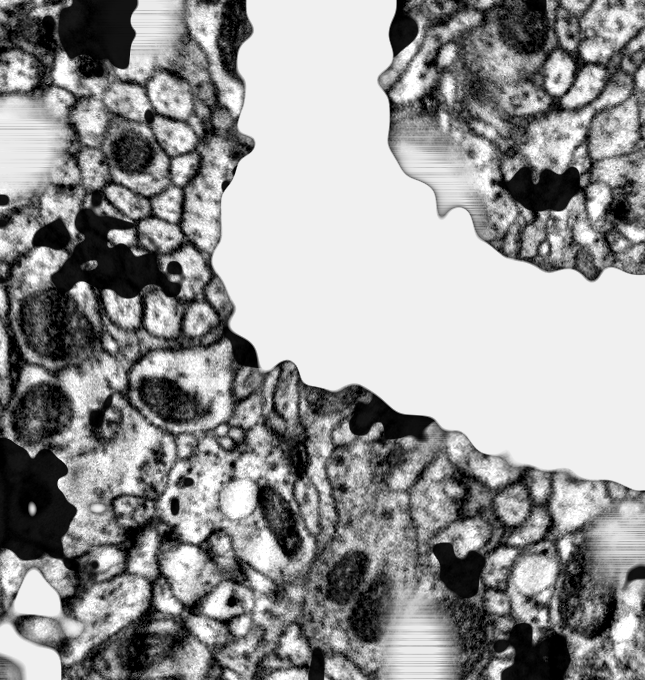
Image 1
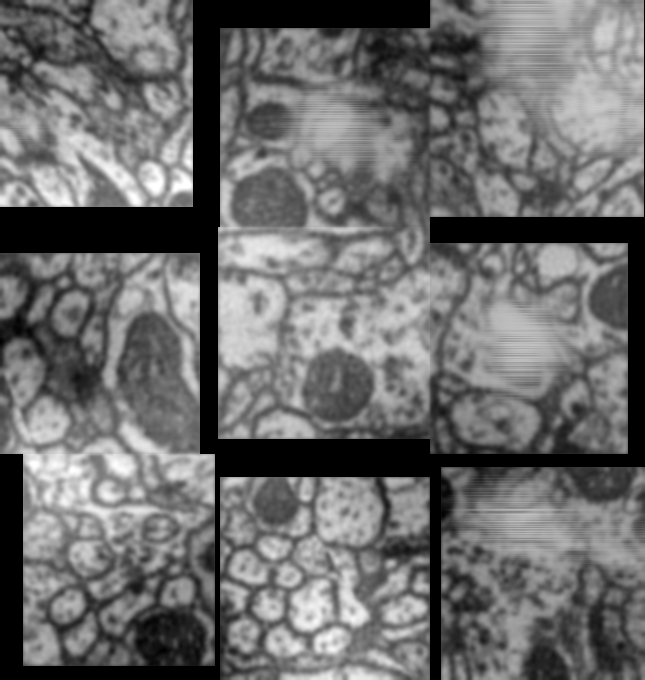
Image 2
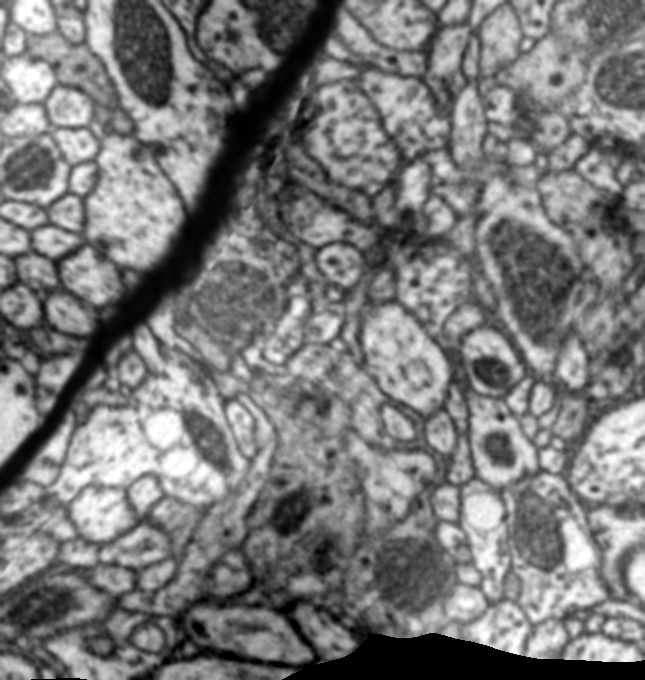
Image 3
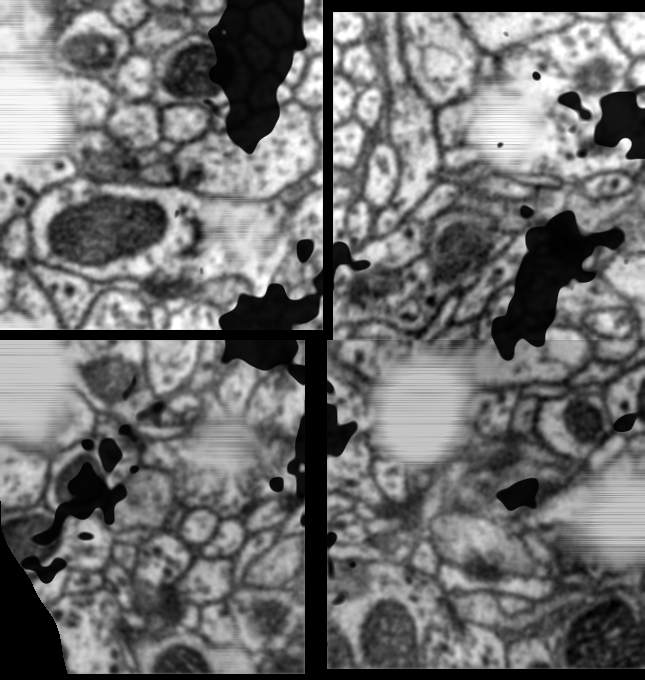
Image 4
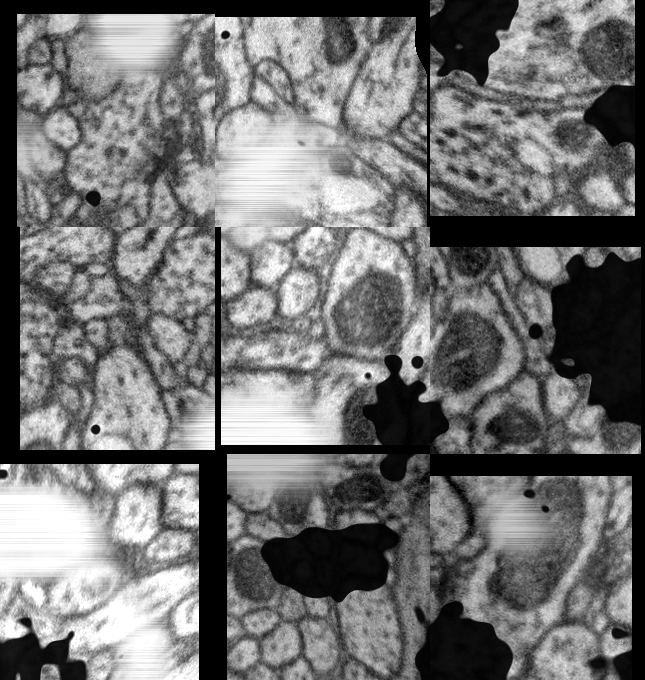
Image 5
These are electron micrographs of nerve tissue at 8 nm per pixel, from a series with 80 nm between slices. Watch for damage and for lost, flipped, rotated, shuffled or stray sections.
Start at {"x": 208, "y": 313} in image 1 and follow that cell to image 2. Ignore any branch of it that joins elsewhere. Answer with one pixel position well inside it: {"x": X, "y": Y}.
{"x": 330, "y": 642}

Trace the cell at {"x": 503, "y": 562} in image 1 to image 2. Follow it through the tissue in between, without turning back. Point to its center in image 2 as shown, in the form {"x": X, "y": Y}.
{"x": 153, "y": 177}

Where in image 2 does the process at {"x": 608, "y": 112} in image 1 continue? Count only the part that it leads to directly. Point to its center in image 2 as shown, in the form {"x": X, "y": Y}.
{"x": 536, "y": 487}

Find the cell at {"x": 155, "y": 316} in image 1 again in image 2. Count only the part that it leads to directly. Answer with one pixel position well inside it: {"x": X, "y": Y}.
{"x": 283, "y": 642}

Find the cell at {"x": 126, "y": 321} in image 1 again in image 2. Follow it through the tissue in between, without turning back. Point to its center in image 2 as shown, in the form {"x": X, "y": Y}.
{"x": 244, "y": 635}

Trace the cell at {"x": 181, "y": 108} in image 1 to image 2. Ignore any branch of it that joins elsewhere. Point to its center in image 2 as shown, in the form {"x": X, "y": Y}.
{"x": 47, "y": 423}

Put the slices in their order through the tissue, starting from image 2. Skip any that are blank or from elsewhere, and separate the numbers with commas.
2, 5, 4, 3, 1

